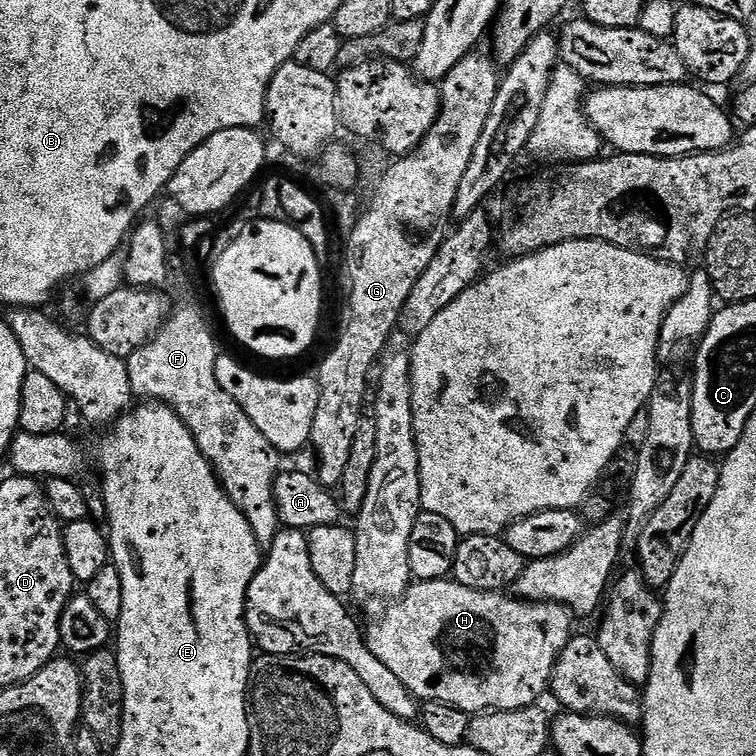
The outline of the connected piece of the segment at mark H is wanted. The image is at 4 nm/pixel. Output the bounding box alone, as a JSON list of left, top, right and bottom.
[366,578,574,714]

